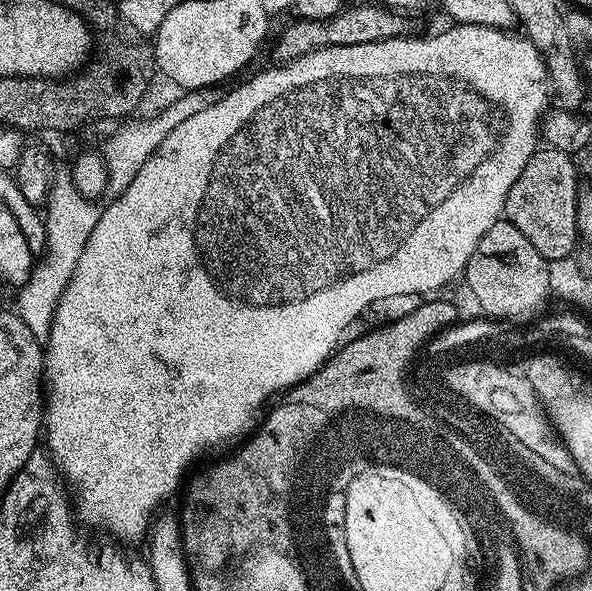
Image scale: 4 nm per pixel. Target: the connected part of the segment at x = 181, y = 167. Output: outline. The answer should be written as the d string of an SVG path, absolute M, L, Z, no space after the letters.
M453 24L451 28L444 29L441 33L434 34L433 37L405 35L391 37L378 43L358 43L358 47L326 47L272 67L276 69L264 70L260 75L238 86L237 89L230 90L225 97L220 97L217 101L215 98L205 109L198 111L198 115L190 115L190 119L178 123L178 127L174 127L174 131L170 131L170 135L162 139L158 151L154 151L154 155L150 155L150 159L142 163L142 171L134 175L130 187L126 187L126 191L118 194L113 205L103 206L94 231L90 231L90 239L86 239L82 259L78 259L78 267L68 280L67 287L62 291L44 349L43 384L46 386L46 408L43 428L46 430L46 441L48 437L46 449L52 460L55 461L56 468L60 470L74 498L75 516L83 524L85 521L88 525L97 525L98 528L105 529L106 532L113 533L116 537L125 537L128 541L134 540L135 537L147 538L154 514L161 508L159 505L179 487L180 480L182 480L182 485L185 480L184 472L199 457L204 457L207 453L214 452L215 449L224 449L231 441L239 442L247 438L257 424L256 412L260 408L261 410L265 408L264 400L274 396L275 393L282 392L283 394L291 390L299 381L300 384L307 382L313 373L317 373L325 361L336 352L345 336L343 333L351 327L355 317L362 316L375 301L388 301L391 297L416 297L419 293L435 294L437 292L435 289L450 284L455 277L457 280L463 274L470 255L474 255L474 247L478 247L478 239L482 239L482 235L486 235L486 231L490 231L490 227L494 227L494 223L501 220L506 195L510 195L510 187L514 187L518 175L522 175L522 167L526 167L526 163L530 163L530 159L536 154L538 148L536 137L538 141L542 133L542 118L549 108L547 105L548 97L550 101L550 85L548 68L544 65L543 56L536 44L529 41L527 37L523 35L515 37L515 32L491 29L481 25Z

